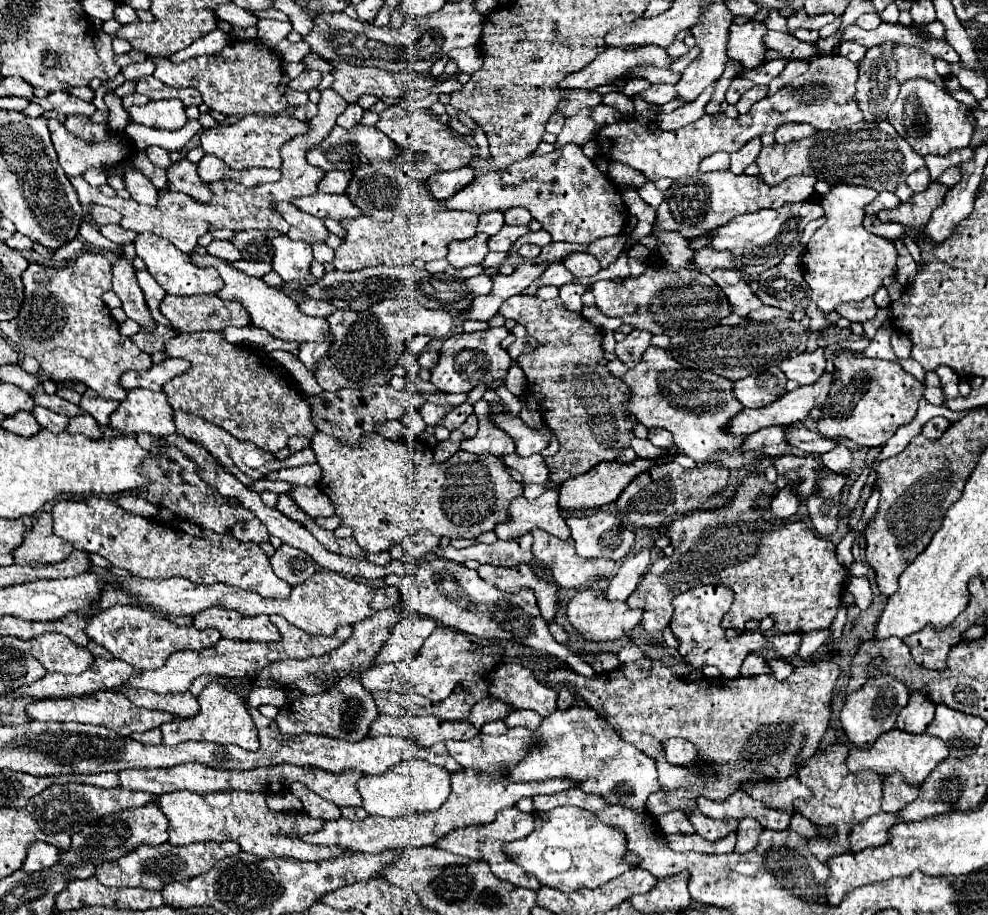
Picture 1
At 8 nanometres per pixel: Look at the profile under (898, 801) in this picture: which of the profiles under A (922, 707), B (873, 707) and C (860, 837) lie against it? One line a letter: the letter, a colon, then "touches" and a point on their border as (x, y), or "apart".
A: apart
B: apart
C: touches (889, 812)

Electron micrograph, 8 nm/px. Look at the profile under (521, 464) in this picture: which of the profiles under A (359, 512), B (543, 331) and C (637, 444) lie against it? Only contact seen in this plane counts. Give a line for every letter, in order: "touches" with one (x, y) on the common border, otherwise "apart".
A: touches (504, 462)
B: touches (547, 468)
C: apart

